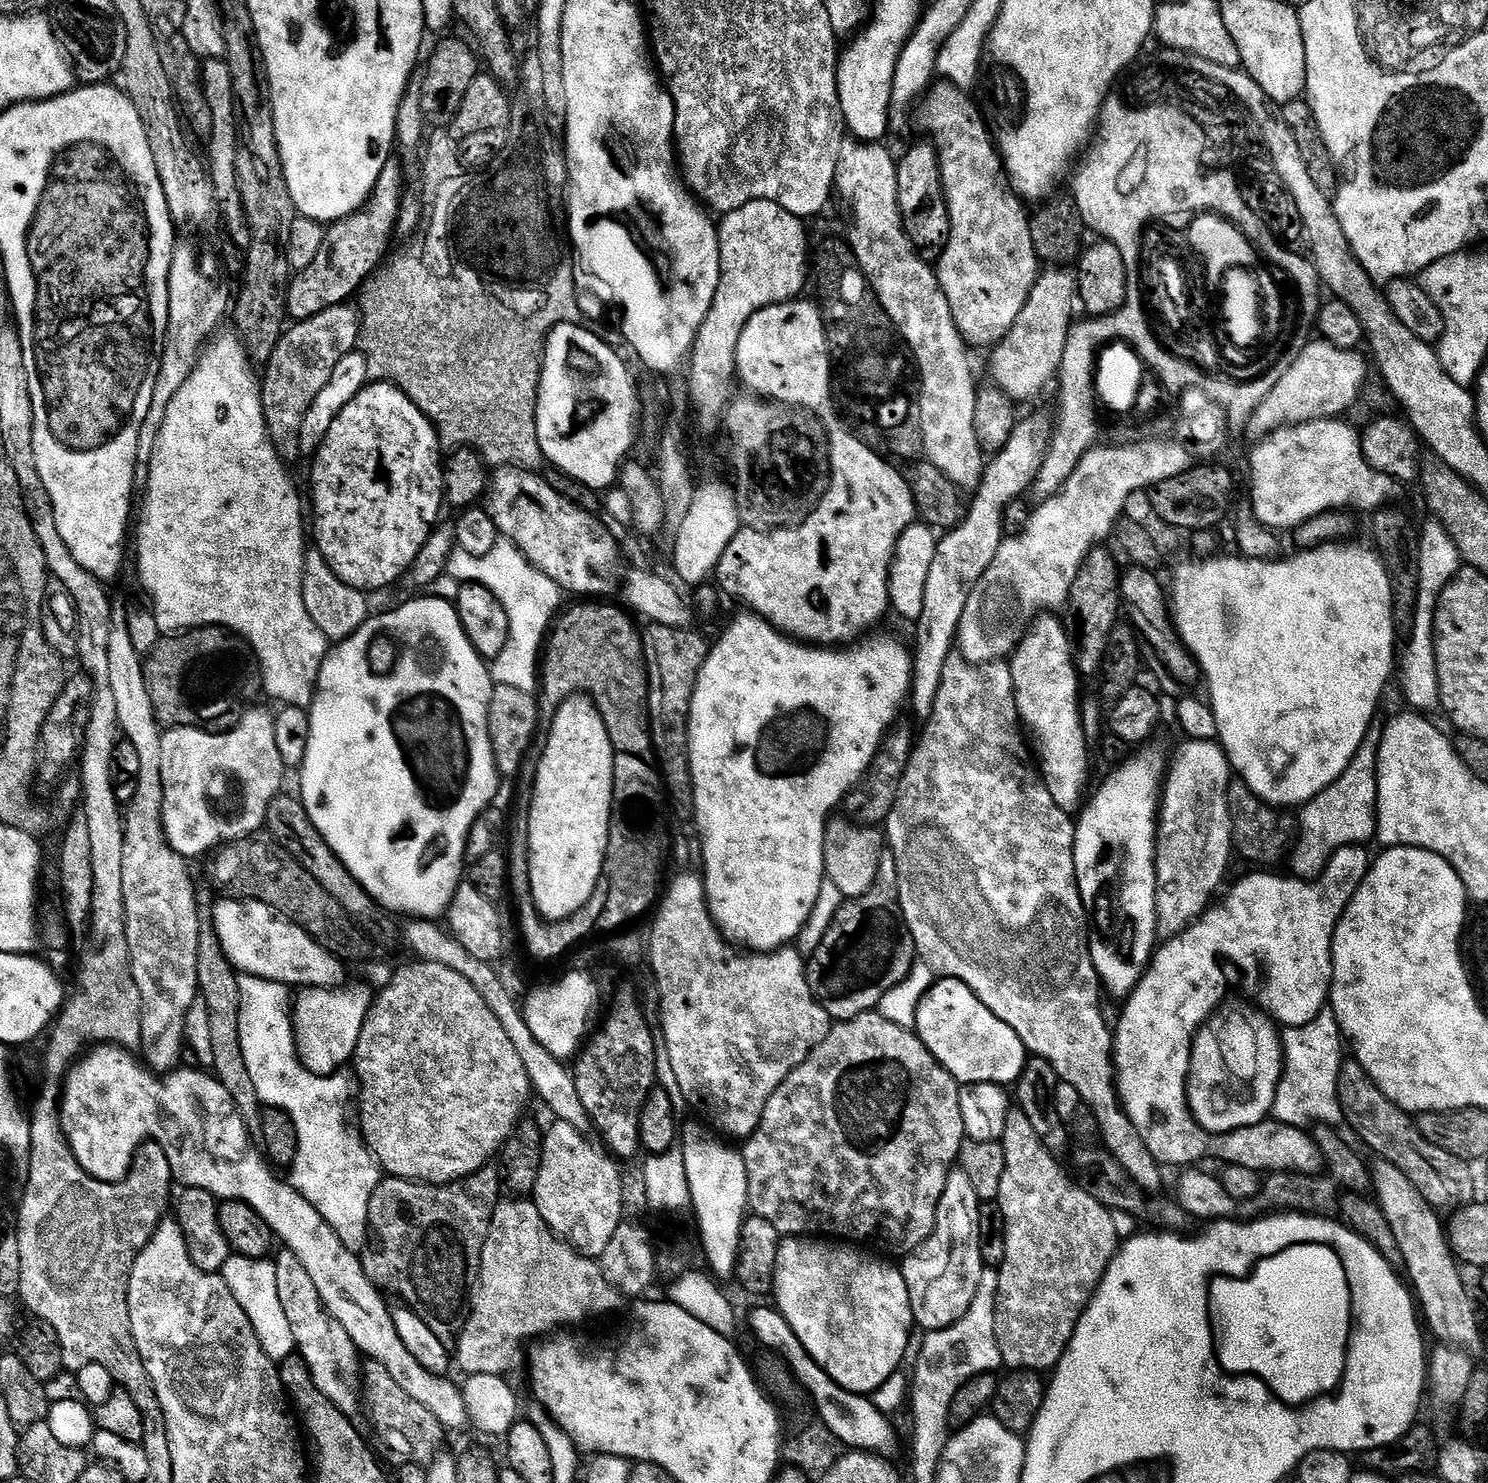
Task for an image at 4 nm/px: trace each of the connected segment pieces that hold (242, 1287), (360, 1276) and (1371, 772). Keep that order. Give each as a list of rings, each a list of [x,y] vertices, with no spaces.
[[[234,1254],[226,1262],[222,1275],[230,1286],[234,1298],[238,1298],[238,1306],[246,1310],[246,1318],[250,1318],[250,1326],[254,1326],[264,1353],[277,1362],[293,1355],[296,1352],[296,1343],[290,1330],[290,1321],[286,1318],[286,1310],[282,1310],[282,1301],[278,1298],[275,1263],[268,1258],[251,1260]]]
[[[248,1154],[244,1160],[252,1167],[252,1180],[241,1175],[238,1184],[241,1189],[252,1184],[252,1192],[241,1191],[238,1199],[249,1204],[272,1227],[273,1237],[279,1243],[281,1240],[283,1247],[293,1252],[302,1266],[306,1266],[306,1274],[310,1274],[314,1286],[318,1286],[324,1309],[340,1323],[346,1334],[350,1334],[350,1338],[356,1343],[357,1352],[367,1359],[369,1356],[369,1361],[386,1366],[390,1378],[394,1378],[394,1382],[398,1382],[398,1386],[402,1386],[402,1390],[406,1390],[406,1394],[410,1394],[414,1402],[421,1402],[426,1410],[430,1410],[438,1418],[442,1428],[449,1431],[464,1427],[467,1429],[470,1421],[463,1391],[457,1385],[455,1388],[451,1379],[435,1376],[430,1374],[430,1370],[418,1366],[414,1354],[410,1354],[410,1350],[402,1346],[402,1338],[398,1338],[398,1330],[392,1321],[390,1304],[380,1297],[379,1290],[368,1281],[368,1276],[360,1265],[361,1257],[342,1246],[322,1214],[318,1214],[315,1206],[306,1202],[306,1198],[302,1198],[291,1183],[280,1184],[279,1178],[271,1172],[273,1169],[266,1163],[263,1155]]]
[[[1365,739],[1356,757],[1348,763],[1347,770],[1299,809],[1300,845],[1292,856],[1290,872],[1293,877],[1299,878],[1302,870],[1308,870],[1322,848],[1337,852],[1340,848],[1367,845],[1367,840],[1375,837],[1377,747],[1375,739]]]

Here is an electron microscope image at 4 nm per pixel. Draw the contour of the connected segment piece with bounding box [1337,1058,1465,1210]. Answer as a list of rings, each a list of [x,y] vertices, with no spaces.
[[[1348,1058],[1340,1065],[1338,1074],[1338,1098],[1344,1112],[1344,1120],[1360,1135],[1360,1140],[1368,1148],[1376,1151],[1382,1160],[1394,1162],[1406,1178],[1426,1198],[1426,1202],[1437,1210],[1448,1210],[1452,1192],[1464,1184],[1464,1163],[1456,1156],[1446,1154],[1434,1146],[1416,1129],[1413,1117],[1400,1109],[1386,1094],[1378,1090],[1375,1082],[1366,1074],[1366,1070],[1355,1058]]]

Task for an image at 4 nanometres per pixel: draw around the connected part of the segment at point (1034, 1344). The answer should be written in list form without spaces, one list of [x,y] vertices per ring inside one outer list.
[[[1005,1131],[1000,1140],[1004,1170],[996,1206],[1004,1219],[1004,1260],[998,1269],[995,1340],[999,1346],[1000,1359],[1005,1365],[1047,1373],[1055,1369],[1068,1348],[1076,1323],[1087,1310],[1096,1287],[1106,1274],[1108,1264],[1118,1251],[1117,1217],[1092,1198],[1084,1186],[1071,1184],[1056,1169],[1057,1161],[1051,1152],[1041,1147],[1035,1135],[1012,1131]]]

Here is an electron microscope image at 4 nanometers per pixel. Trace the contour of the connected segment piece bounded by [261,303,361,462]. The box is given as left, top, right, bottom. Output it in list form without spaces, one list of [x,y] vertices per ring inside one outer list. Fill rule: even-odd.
[[[347,303],[335,304],[334,307],[322,310],[310,318],[295,321],[281,336],[270,362],[263,369],[261,400],[264,407],[264,422],[268,425],[268,435],[272,443],[276,445],[276,451],[285,461],[290,462],[296,455],[301,455],[300,427],[304,421],[306,410],[310,408],[314,398],[322,390],[322,386],[326,386],[326,382],[330,380],[334,366],[338,366],[340,359],[357,347],[361,313],[357,309],[355,312],[354,309],[348,307],[352,306]]]

